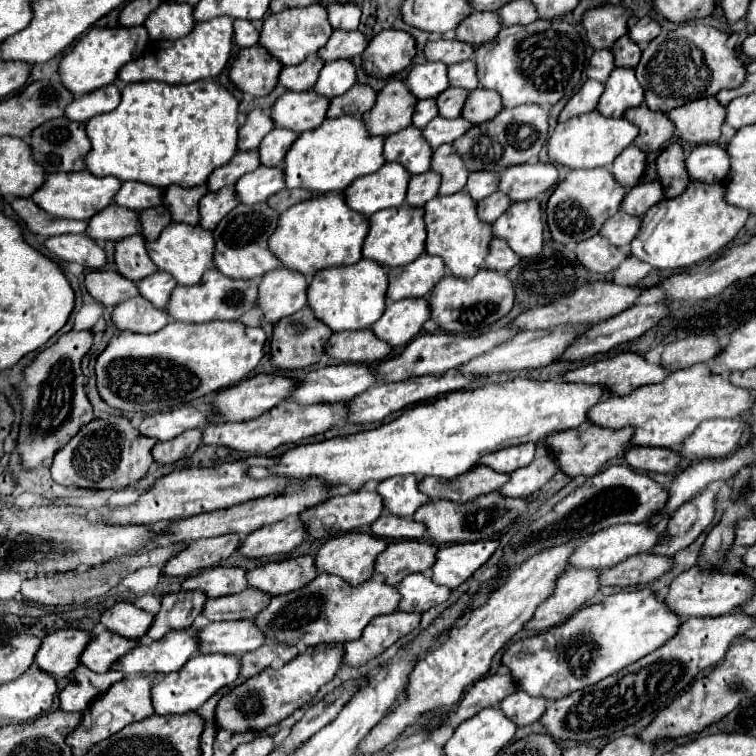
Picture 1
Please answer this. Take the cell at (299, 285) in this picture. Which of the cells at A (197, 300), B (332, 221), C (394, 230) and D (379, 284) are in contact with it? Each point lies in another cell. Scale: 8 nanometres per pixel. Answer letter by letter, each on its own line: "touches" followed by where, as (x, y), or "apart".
A: touches (256, 294)
B: touches (295, 271)
C: apart
D: touches (306, 292)

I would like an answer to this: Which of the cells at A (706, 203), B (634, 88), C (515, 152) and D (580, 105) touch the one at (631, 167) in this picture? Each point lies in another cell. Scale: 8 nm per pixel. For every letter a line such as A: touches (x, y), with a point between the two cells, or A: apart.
A: apart
B: apart
C: apart
D: apart

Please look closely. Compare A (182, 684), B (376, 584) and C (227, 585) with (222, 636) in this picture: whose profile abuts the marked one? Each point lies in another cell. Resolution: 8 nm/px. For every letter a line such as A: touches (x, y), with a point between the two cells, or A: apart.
A: touches (219, 652)
B: touches (260, 630)
C: apart

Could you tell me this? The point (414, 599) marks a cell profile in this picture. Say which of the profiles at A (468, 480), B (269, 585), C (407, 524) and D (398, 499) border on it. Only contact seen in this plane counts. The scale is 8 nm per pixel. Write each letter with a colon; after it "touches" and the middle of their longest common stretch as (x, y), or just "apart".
A: apart
B: apart
C: apart
D: apart

